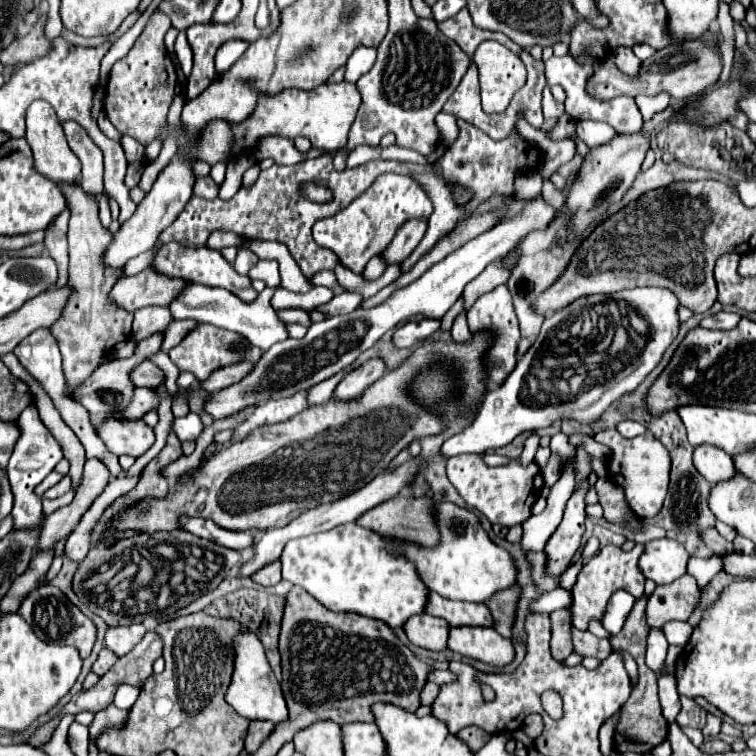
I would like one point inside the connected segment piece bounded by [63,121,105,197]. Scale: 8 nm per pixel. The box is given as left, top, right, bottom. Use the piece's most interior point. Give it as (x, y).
(90, 155)

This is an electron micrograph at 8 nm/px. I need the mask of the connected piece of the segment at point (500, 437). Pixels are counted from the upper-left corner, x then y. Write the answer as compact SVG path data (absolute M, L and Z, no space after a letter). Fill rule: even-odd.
M641 287L631 291L617 291L615 295L589 295L581 297L569 307L553 313L543 321L541 333L537 341L531 345L531 349L521 357L513 373L497 387L493 393L489 391L485 395L483 407L477 413L471 427L465 427L461 433L449 437L441 445L441 455L445 459L463 455L463 453L485 453L487 449L499 449L509 445L517 435L525 431L535 431L539 427L549 427L555 419L571 417L581 423L597 421L599 415L617 399L623 395L635 391L643 379L661 363L667 347L675 341L679 333L679 313L677 313L679 301L669 289L657 289L657 287ZM553 379L565 379L571 387L571 397L557 397L553 391L551 381ZM547 393L547 405L541 401L539 395Z

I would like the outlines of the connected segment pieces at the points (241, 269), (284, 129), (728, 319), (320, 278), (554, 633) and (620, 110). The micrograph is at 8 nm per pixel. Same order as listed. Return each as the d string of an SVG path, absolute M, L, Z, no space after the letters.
M239 249L233 267L235 267L235 271L237 271L239 275L247 275L247 271L249 271L257 261L259 261L259 257L257 257L253 251L249 251L249 249Z
M341 81L341 83L323 83L317 89L301 91L301 89L285 89L277 97L263 95L259 97L255 113L239 125L231 125L235 133L235 153L245 155L249 153L255 143L265 135L281 135L281 137L307 137L313 147L335 151L347 145L347 133L359 109L359 93L355 83Z
M719 311L715 315L707 315L703 321L701 321L701 327L705 329L711 329L711 331L723 331L723 329L731 329L739 323L739 315L735 313L727 313L727 311Z
M325 271L325 273L317 273L313 277L313 285L323 285L327 289L331 289L335 296L344 292L342 286L338 283L337 277L333 271Z
M567 609L551 613L550 652L553 659L567 659L573 653L571 641L571 615Z
M571 55L551 57L545 63L545 75L547 75L547 81L557 83L565 89L565 93L567 93L565 109L571 119L575 119L575 121L585 121L585 119L603 121L603 123L609 123L617 133L637 133L643 127L643 117L631 97L615 97L609 101L599 101L587 93L587 81L593 75L593 65L579 65L579 63L575 63L575 59L571 59Z

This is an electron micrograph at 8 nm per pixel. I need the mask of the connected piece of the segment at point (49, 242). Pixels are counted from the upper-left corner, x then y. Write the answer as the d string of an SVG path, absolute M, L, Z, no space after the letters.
M69 207L53 221L49 229L45 229L45 239L43 245L49 251L49 257L55 259L57 269L59 269L59 279L57 279L57 289L63 289L69 281L69 257L67 257L67 223L69 223Z

